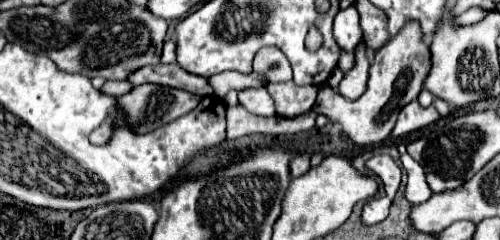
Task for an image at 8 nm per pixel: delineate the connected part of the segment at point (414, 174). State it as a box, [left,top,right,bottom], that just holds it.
[402,154,432,204]

